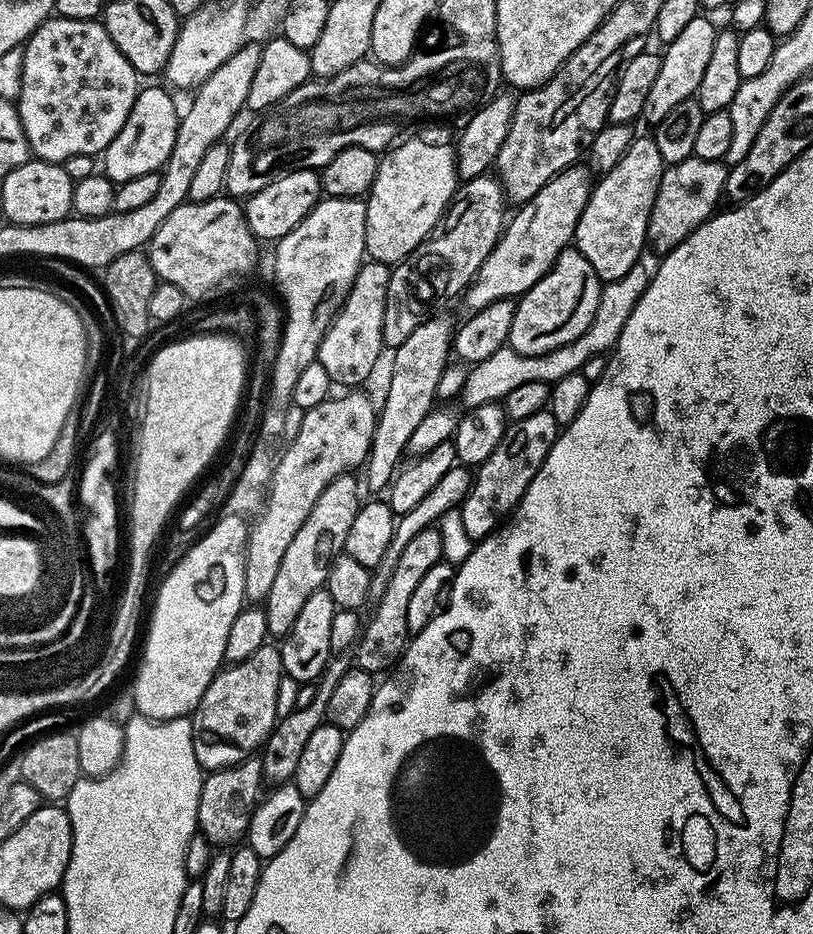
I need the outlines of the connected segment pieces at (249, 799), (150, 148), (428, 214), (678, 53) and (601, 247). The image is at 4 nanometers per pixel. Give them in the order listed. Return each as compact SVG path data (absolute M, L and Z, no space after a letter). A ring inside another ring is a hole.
M246 758L241 764L236 764L232 768L224 768L221 772L213 772L205 779L201 792L199 831L213 844L213 849L231 849L233 847L231 844L238 843L240 839L243 841L249 835L253 813L256 811L258 801L262 796L260 786L264 786L265 782L264 762L260 758Z
M145 87L134 102L134 110L126 126L122 126L122 134L118 134L118 138L114 138L112 145L102 153L103 171L108 179L119 186L134 178L146 178L146 174L165 169L168 159L174 153L181 119L181 109L176 109L170 93L160 88Z
M428 140L404 142L381 159L375 184L366 198L368 256L375 263L389 266L395 265L399 256L414 255L423 246L424 239L426 244L444 211L458 196L457 149L448 144L431 144Z
M699 18L690 23L672 44L667 45L668 53L663 53L662 56L662 70L658 70L658 79L650 89L650 98L646 98L646 106L642 113L643 119L649 120L649 125L655 126L666 122L666 118L670 118L674 110L678 110L682 100L691 100L699 93L706 70L709 69L710 58L714 55L717 35L718 29L704 18ZM671 84L676 84L672 88L676 96L667 96Z
M636 138L617 168L599 181L596 193L585 203L574 244L604 284L626 278L626 274L641 263L640 255L648 240L648 223L652 220L652 211L653 214L657 211L660 183L665 173L666 165L655 139Z

